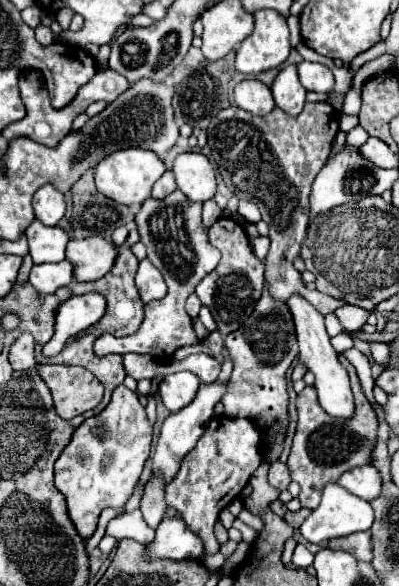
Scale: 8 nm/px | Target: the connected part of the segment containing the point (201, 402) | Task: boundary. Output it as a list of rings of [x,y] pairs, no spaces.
[[[216,379],[212,383],[200,383],[194,401],[190,405],[186,405],[184,409],[176,411],[176,413],[170,413],[166,417],[166,421],[162,423],[162,431],[160,431],[160,437],[158,437],[158,443],[156,443],[156,451],[154,451],[154,457],[152,457],[152,463],[154,463],[152,469],[154,471],[162,471],[166,483],[178,473],[182,457],[196,445],[200,435],[204,433],[206,423],[214,415],[212,407],[222,399],[222,395],[226,393],[226,387],[228,387],[228,381],[220,381],[220,379]]]

